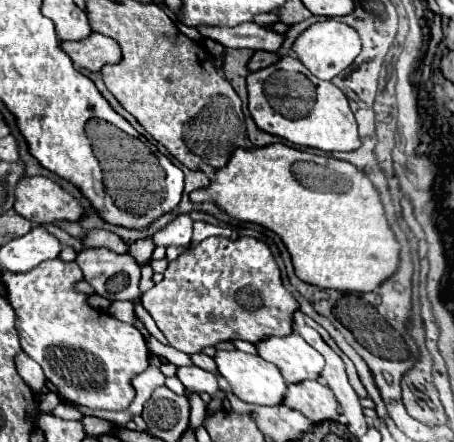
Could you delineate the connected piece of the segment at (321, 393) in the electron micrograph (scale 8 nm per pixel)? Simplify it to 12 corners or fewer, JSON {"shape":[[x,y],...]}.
{"shape":[[321,381],[287,385],[283,403],[313,423],[337,419],[337,401]]}

